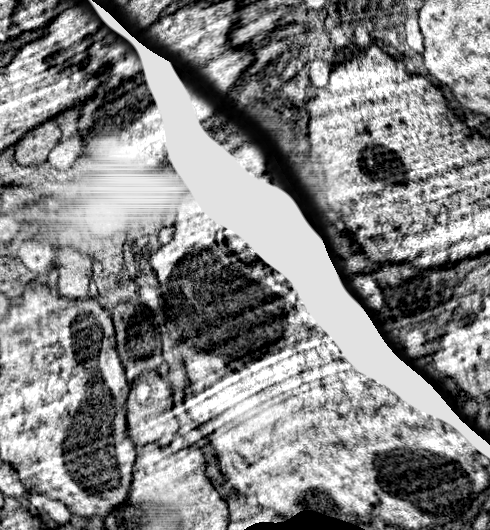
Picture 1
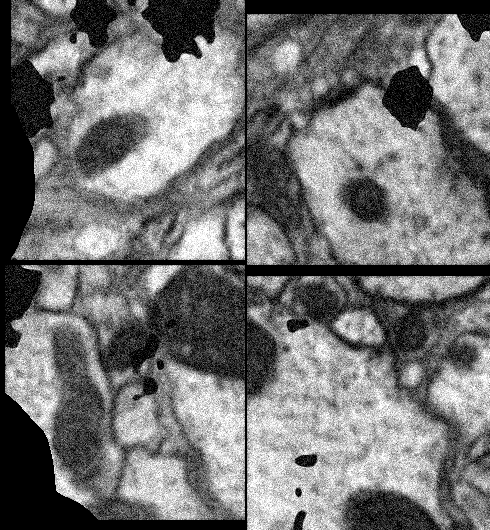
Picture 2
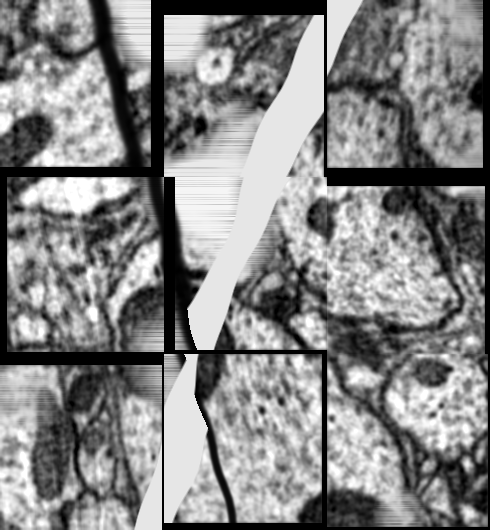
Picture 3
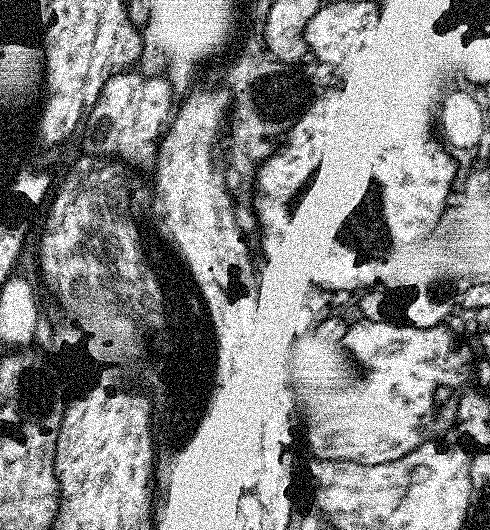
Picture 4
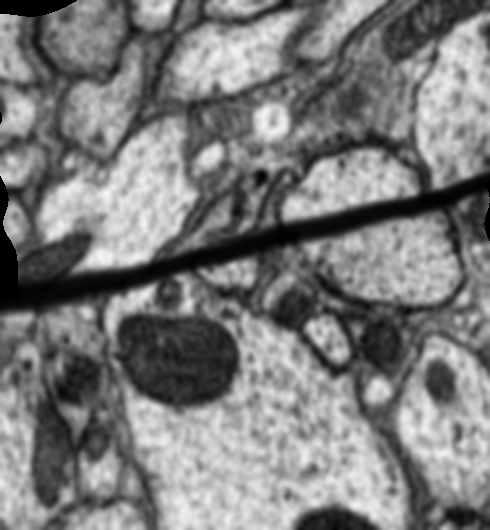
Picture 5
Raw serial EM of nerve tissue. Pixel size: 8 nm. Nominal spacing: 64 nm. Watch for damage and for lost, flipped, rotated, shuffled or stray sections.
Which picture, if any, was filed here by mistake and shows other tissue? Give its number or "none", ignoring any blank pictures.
4

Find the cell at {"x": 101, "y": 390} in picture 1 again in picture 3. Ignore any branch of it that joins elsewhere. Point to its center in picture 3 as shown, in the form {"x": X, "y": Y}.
{"x": 9, "y": 437}

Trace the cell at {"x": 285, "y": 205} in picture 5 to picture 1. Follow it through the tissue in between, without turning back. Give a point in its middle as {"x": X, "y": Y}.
{"x": 434, "y": 188}

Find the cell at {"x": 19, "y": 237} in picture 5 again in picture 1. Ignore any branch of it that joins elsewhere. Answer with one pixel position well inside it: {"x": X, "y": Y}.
{"x": 33, "y": 149}

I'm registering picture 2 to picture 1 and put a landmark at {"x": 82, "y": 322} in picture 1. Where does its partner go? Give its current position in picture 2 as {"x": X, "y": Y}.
{"x": 63, "y": 331}

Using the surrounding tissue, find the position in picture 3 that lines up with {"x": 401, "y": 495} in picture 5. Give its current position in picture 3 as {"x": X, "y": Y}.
{"x": 391, "y": 462}

